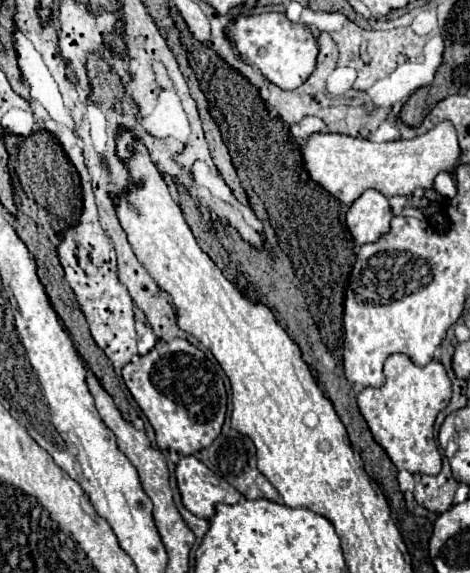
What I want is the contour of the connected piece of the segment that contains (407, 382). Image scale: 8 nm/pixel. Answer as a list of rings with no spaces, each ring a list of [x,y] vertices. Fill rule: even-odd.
[[[390,355],[384,363],[386,383],[378,389],[366,387],[358,393],[358,407],[366,419],[376,443],[388,453],[398,469],[410,473],[438,475],[442,457],[434,441],[434,419],[452,397],[452,383],[440,361],[424,367],[414,365],[406,355]]]

